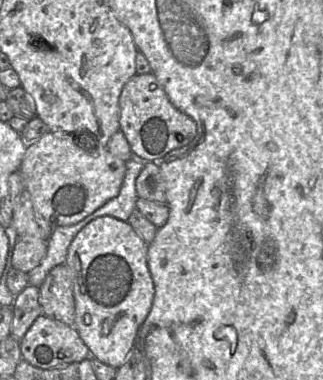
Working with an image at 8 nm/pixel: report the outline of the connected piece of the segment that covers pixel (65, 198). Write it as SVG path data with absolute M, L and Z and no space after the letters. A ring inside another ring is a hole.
M48 132L38 140L28 143L26 147L26 152L20 166L20 173L23 177L25 187L27 189L30 200L33 204L35 211L47 220L53 227L56 226L69 226L80 222L82 219L92 214L95 210L103 206L110 199L114 198L119 194L122 182L124 180L126 172L126 162L120 158L111 154L107 148L95 147L96 144L84 144L84 142L79 142L74 136L78 134L70 135L67 132Z

